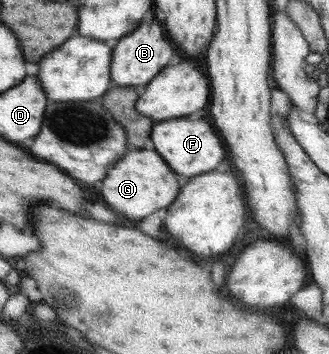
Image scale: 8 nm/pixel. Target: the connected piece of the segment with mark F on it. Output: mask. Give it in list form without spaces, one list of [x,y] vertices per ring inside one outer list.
[[[206,114],[205,117],[199,115],[156,122],[150,138],[153,139],[154,150],[180,178],[217,170],[227,155],[226,144],[219,139],[218,131],[211,125]]]

